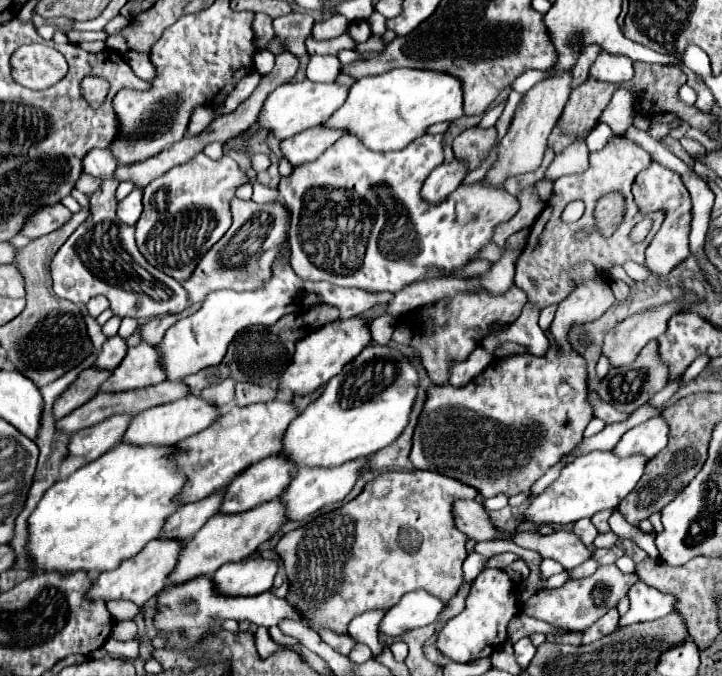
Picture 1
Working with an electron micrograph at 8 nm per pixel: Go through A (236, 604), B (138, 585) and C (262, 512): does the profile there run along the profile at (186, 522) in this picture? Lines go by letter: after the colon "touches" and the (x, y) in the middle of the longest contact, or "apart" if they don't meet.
A: apart
B: touches (169, 539)
C: touches (200, 527)

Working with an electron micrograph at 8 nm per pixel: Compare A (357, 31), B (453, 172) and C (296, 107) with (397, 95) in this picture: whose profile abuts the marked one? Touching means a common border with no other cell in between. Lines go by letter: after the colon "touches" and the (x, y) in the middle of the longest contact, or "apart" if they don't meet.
A: apart
B: apart
C: touches (338, 107)

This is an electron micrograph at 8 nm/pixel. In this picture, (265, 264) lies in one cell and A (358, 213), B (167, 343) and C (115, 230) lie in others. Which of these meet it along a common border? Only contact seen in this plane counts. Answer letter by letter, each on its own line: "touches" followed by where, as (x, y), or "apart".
A: touches (288, 219)
B: touches (254, 289)
C: touches (186, 292)

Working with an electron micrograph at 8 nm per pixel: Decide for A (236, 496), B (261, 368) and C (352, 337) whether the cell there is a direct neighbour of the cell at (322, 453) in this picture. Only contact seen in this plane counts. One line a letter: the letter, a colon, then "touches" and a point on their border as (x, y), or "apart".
A: touches (290, 459)
B: apart
C: touches (347, 363)

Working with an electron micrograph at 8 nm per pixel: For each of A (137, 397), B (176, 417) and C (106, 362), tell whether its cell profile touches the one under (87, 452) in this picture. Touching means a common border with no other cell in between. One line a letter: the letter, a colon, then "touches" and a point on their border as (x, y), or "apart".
A: touches (102, 421)
B: touches (125, 428)
C: apart

